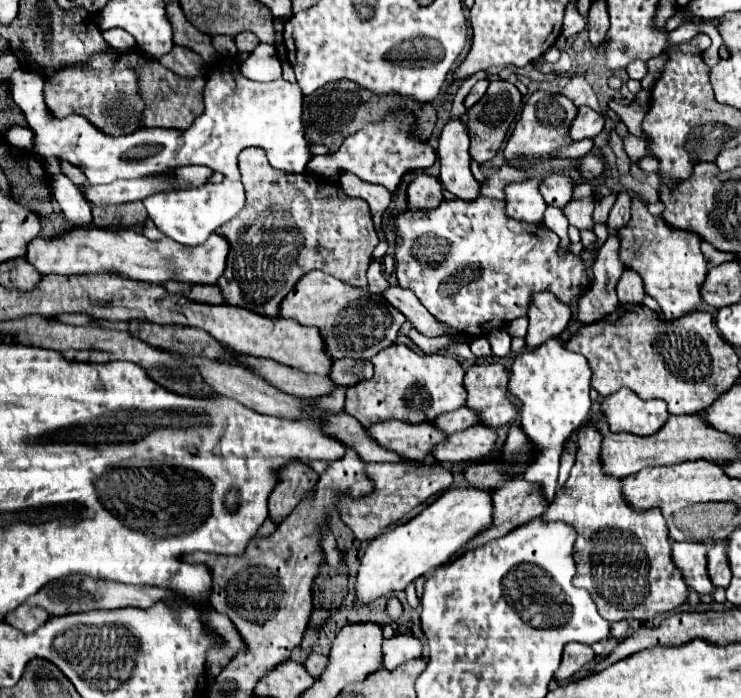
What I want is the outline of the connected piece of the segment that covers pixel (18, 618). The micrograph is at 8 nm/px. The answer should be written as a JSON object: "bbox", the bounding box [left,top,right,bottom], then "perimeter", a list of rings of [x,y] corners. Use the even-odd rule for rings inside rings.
{"bbox":[5,603,49,633],"perimeter":[[[29,603],[19,605],[13,613],[9,613],[9,617],[5,617],[5,621],[15,629],[19,629],[21,633],[37,631],[47,619],[49,619],[49,613],[45,613],[45,609],[33,607]]]}

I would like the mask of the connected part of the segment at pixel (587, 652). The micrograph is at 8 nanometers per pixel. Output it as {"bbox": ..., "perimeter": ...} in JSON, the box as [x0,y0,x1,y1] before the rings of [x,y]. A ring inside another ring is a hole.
{"bbox":[555,643,593,681],"perimeter":[[[569,643],[563,651],[563,661],[559,665],[559,669],[555,671],[555,679],[557,681],[567,681],[569,677],[573,677],[577,671],[581,671],[591,659],[593,659],[593,649],[589,645],[581,645],[581,643]]]}

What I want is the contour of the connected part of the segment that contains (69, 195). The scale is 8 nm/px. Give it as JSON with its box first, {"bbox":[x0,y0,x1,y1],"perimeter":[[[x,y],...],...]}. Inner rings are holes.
{"bbox":[51,175,93,227],"perimeter":[[[57,175],[51,179],[51,191],[53,191],[53,199],[59,203],[61,211],[65,213],[65,219],[71,225],[83,227],[93,223],[89,203],[81,195],[79,187],[73,185],[65,175]]]}

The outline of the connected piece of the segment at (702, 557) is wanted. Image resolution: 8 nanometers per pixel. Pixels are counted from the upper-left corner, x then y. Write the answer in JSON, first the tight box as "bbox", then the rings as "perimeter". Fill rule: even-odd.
{"bbox":[673,543,715,595],"perimeter":[[[673,543],[673,563],[699,595],[713,595],[715,587],[707,573],[707,547],[701,543]]]}

